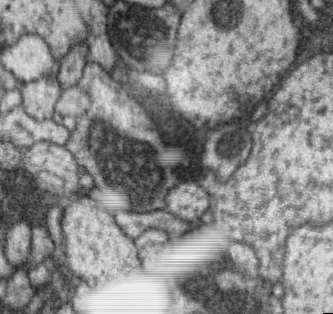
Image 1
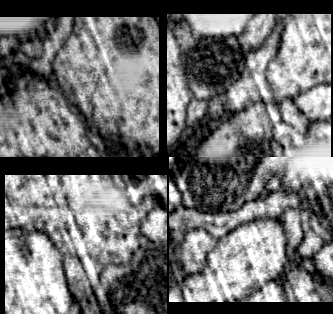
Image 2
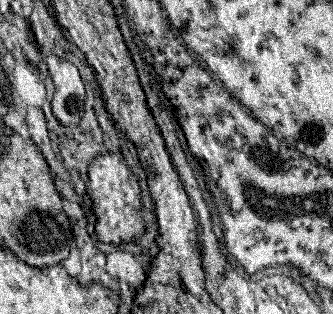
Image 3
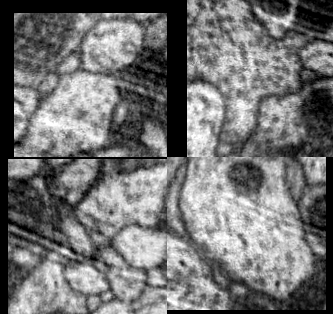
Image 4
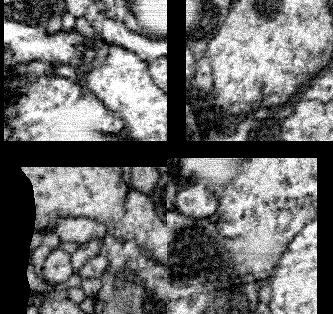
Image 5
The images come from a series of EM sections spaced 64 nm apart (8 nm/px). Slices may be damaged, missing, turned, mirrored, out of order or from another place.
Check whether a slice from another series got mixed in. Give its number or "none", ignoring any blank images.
3

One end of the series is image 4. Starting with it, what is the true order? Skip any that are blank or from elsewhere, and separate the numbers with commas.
4, 1, 2, 5

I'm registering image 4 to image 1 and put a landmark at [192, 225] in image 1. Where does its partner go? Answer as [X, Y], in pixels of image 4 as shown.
[318, 80]

